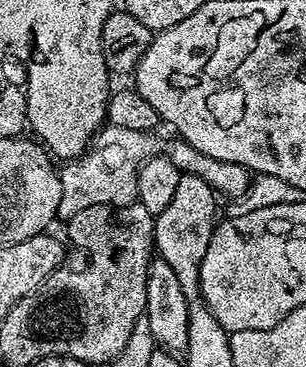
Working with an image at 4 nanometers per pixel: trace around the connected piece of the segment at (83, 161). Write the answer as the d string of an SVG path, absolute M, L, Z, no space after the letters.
M108 124L102 126L81 157L66 161L60 167L63 196L58 215L68 220L75 212L83 212L83 208L91 208L95 204L126 206L137 201L138 170L149 158L162 153L157 136L153 132L134 132L131 128L115 128Z

